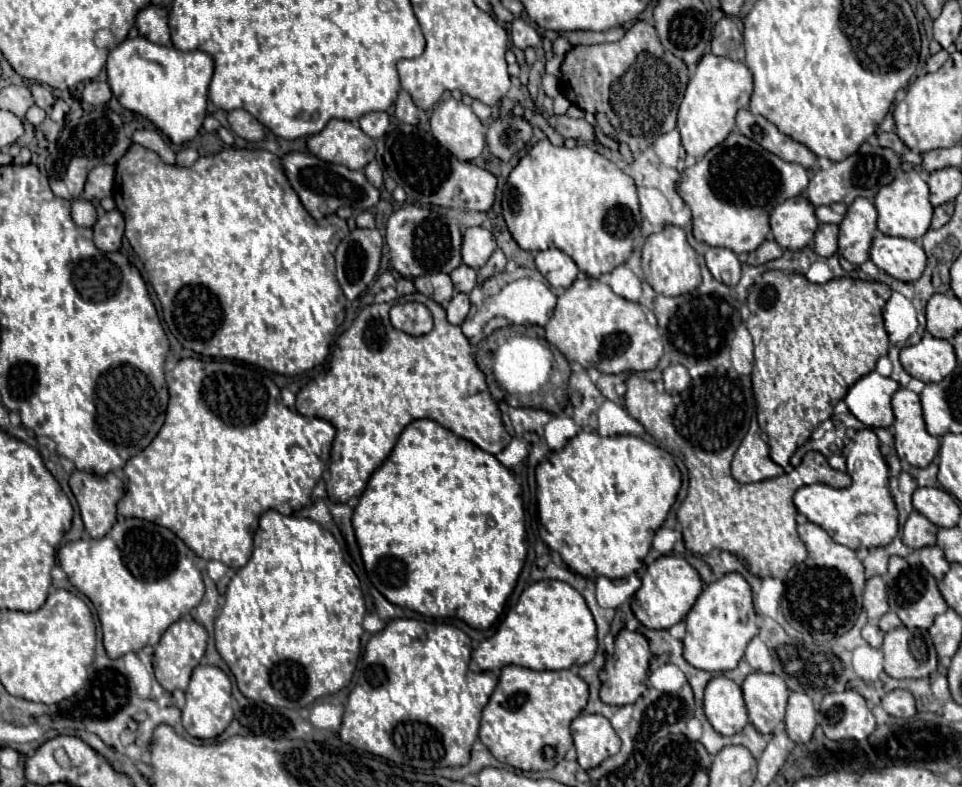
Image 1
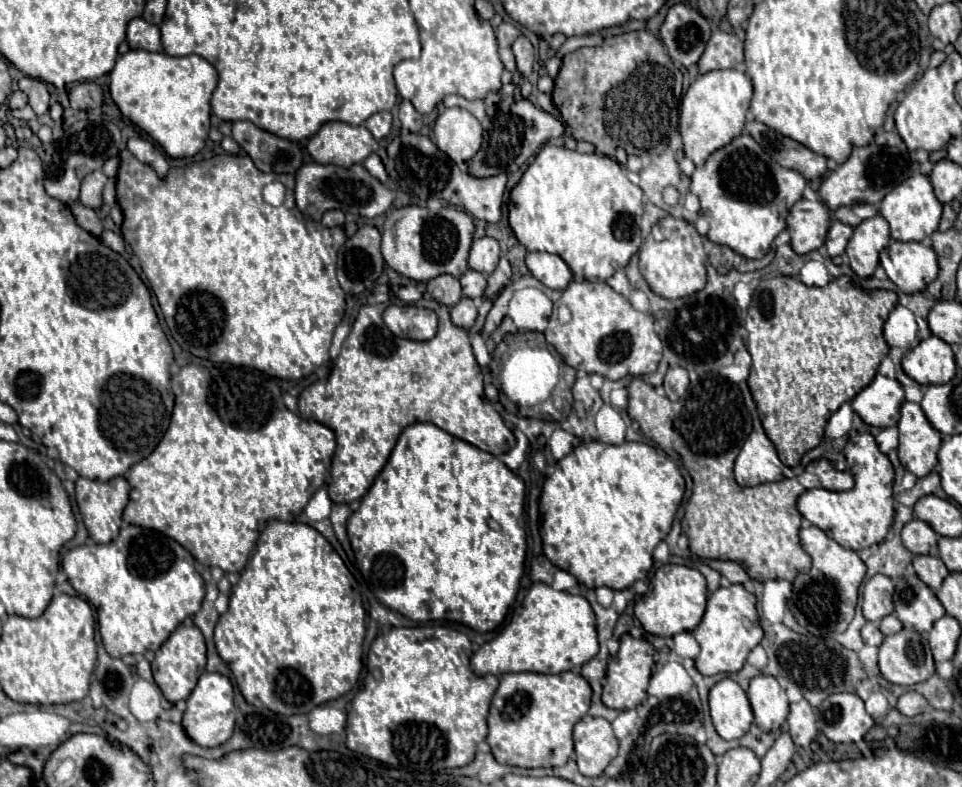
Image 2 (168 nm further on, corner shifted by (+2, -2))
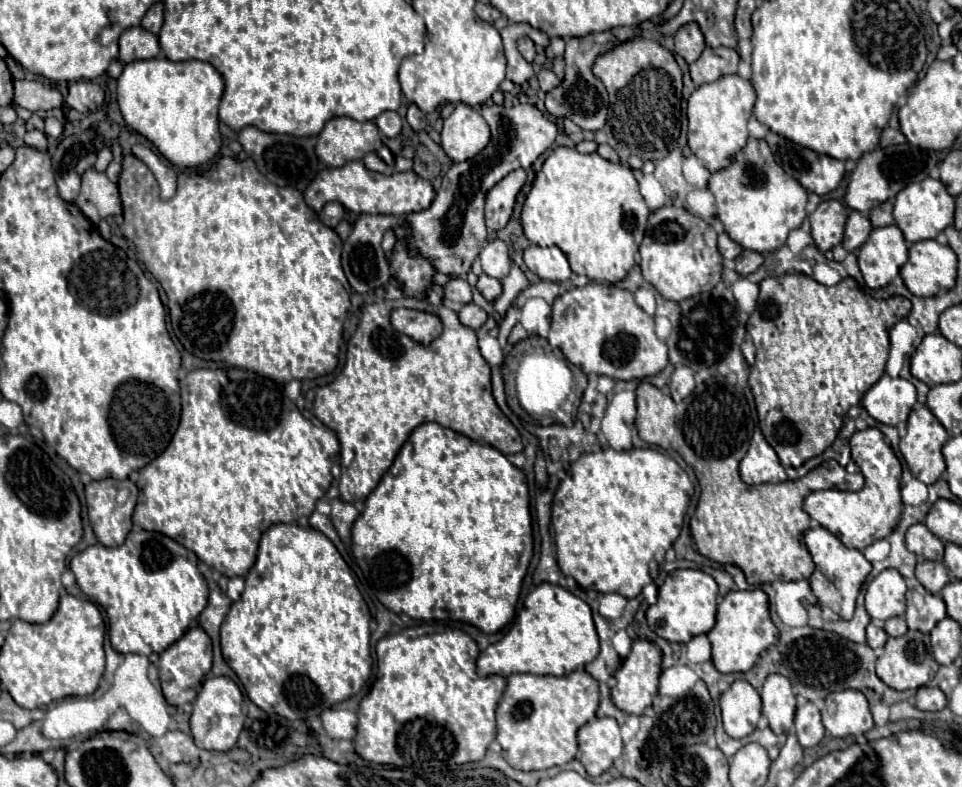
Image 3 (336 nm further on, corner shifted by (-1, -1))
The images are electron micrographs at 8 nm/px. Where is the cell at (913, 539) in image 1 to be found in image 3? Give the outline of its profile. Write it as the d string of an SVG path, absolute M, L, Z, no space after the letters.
M916 523L916 525L908 527L906 547L912 553L926 557L930 561L942 561L942 557L944 557L944 543L924 523Z

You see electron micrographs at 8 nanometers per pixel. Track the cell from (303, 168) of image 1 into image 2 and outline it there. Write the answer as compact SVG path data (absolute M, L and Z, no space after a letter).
M303 164L295 174L295 202L307 220L321 220L327 210L343 210L349 214L359 214L365 218L375 218L383 214L393 202L409 204L409 196L403 192L393 192L385 188L377 178L373 178L361 164L351 168L341 168L333 164Z

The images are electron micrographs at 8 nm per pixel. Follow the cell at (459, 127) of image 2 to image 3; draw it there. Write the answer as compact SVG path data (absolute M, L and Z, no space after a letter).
M458 103L454 113L444 121L442 149L458 163L476 157L490 141L490 127L484 117L470 105Z

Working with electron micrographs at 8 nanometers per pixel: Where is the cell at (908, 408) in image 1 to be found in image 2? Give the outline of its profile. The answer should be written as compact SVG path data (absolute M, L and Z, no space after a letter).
M915 402L901 404L899 428L899 460L903 468L917 478L927 476L937 464L941 434L929 424L923 410Z

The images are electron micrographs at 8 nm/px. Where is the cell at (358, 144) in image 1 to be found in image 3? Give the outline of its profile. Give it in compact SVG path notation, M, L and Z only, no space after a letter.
M334 117L318 135L316 155L326 167L336 169L348 161L358 161L380 147L382 139L374 121L358 123L350 117Z

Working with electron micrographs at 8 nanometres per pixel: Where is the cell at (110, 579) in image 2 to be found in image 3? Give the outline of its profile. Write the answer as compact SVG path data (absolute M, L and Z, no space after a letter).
M134 527L128 533L126 543L120 547L104 547L98 543L84 549L82 553L72 557L70 569L76 575L78 587L88 595L88 599L104 607L110 625L108 629L110 643L118 653L124 655L162 653L188 631L190 621L196 619L208 603L208 585L202 573L198 571L196 555L190 549L176 543L174 539L162 533L144 531L140 527Z

